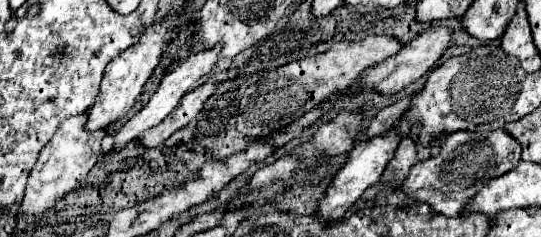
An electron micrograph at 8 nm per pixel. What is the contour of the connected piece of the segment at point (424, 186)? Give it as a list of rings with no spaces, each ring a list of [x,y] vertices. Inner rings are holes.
[[[504,129],[488,131],[488,133],[474,133],[474,131],[456,131],[450,133],[440,153],[414,165],[410,175],[402,183],[402,191],[418,201],[424,201],[436,209],[436,213],[444,213],[448,217],[456,217],[462,213],[470,199],[494,177],[500,177],[514,169],[520,163],[522,145]]]

